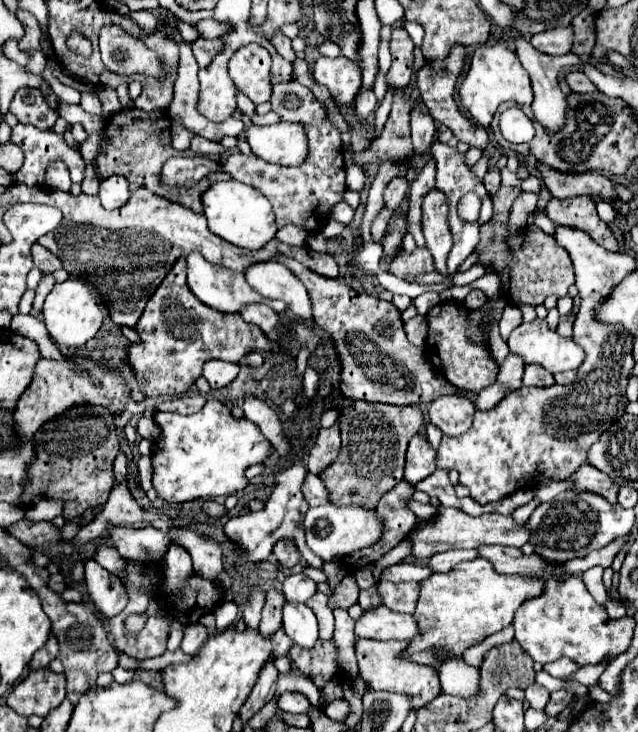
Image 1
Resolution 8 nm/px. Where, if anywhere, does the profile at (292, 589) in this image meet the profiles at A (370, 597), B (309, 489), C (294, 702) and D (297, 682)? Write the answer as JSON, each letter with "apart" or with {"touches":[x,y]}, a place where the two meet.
{"A":"apart","B":"apart","C":"apart","D":"apart"}

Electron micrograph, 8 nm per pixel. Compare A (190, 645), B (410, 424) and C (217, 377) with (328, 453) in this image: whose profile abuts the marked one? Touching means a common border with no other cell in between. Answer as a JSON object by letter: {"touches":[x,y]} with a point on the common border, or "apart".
{"A":"apart","B":{"touches":[338,450]},"C":"apart"}

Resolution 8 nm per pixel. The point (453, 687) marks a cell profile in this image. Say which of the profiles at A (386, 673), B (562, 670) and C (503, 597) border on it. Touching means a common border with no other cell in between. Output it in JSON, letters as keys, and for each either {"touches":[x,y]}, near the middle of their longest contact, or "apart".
{"A":{"touches":[439,681]},"B":"apart","C":{"touches":[448,656]}}

